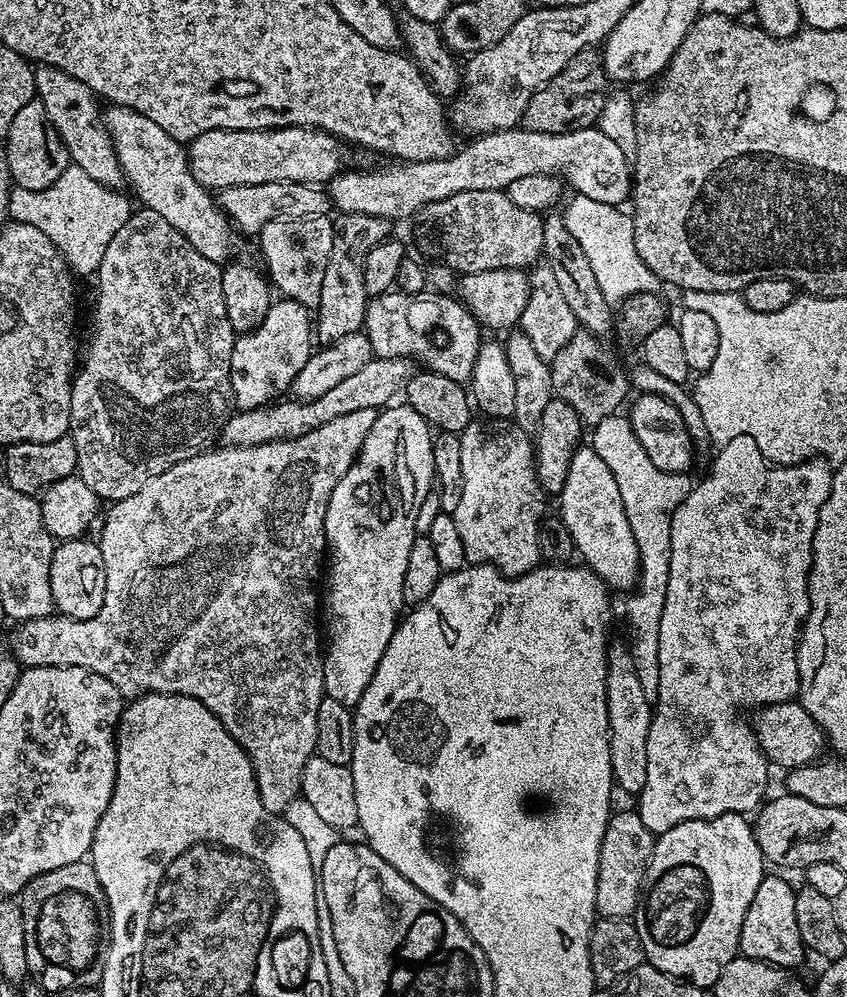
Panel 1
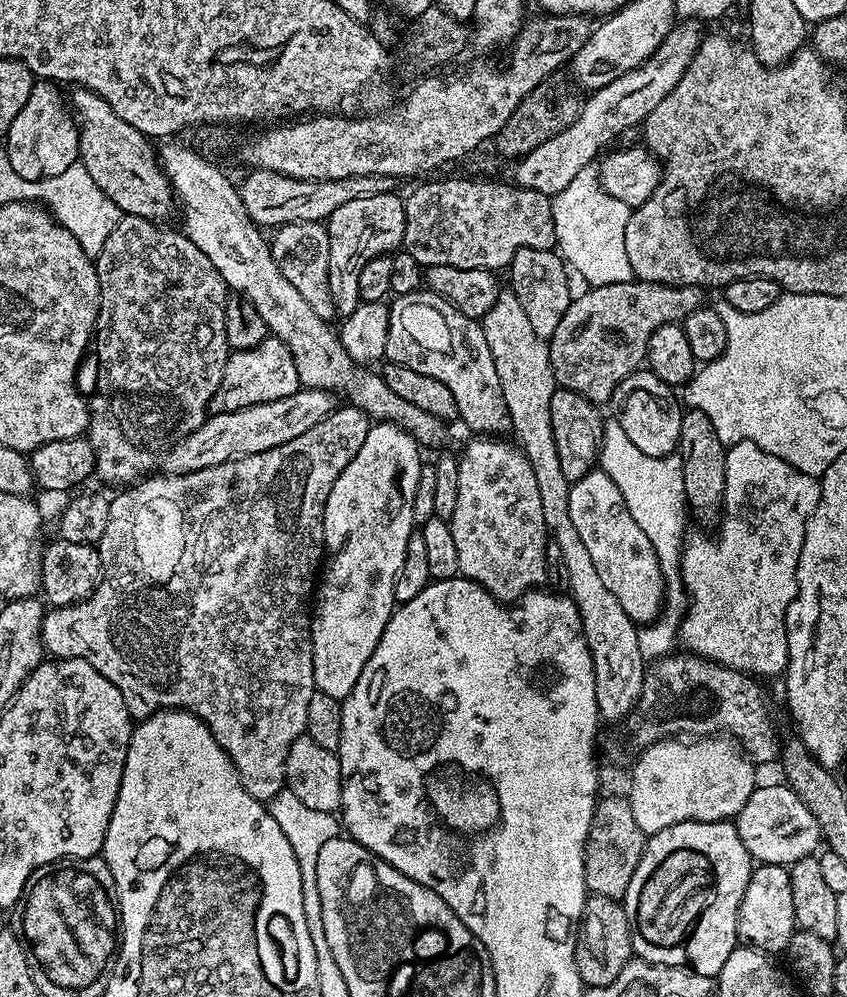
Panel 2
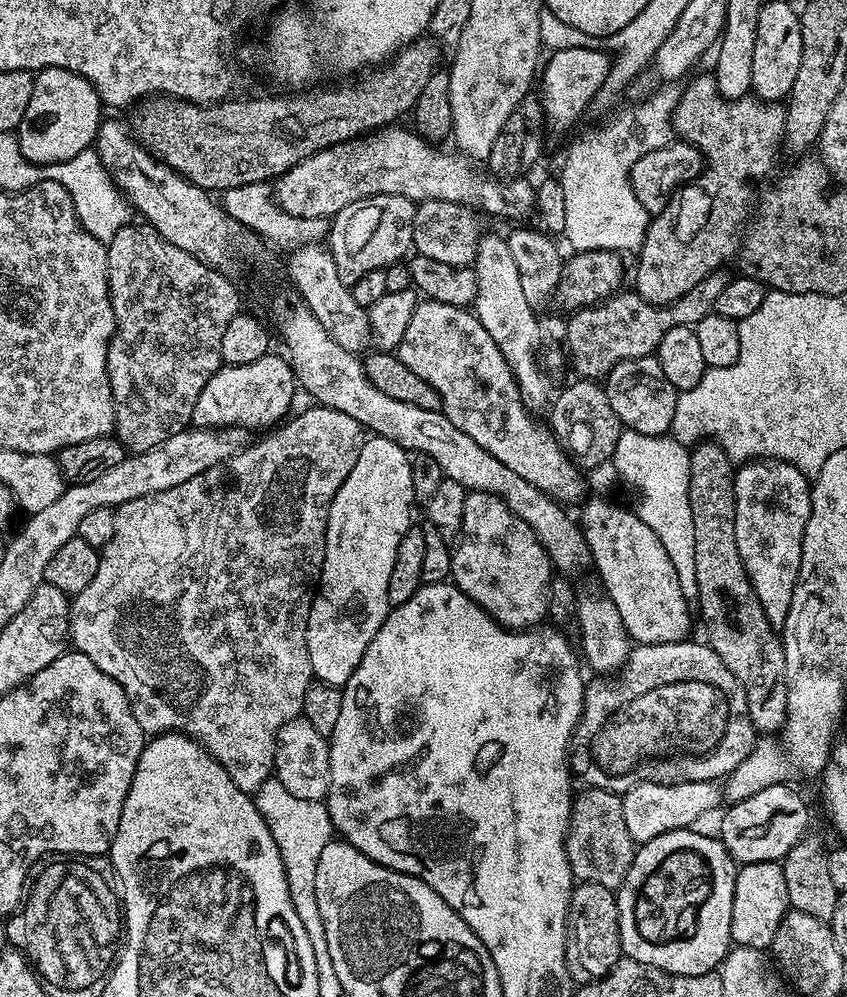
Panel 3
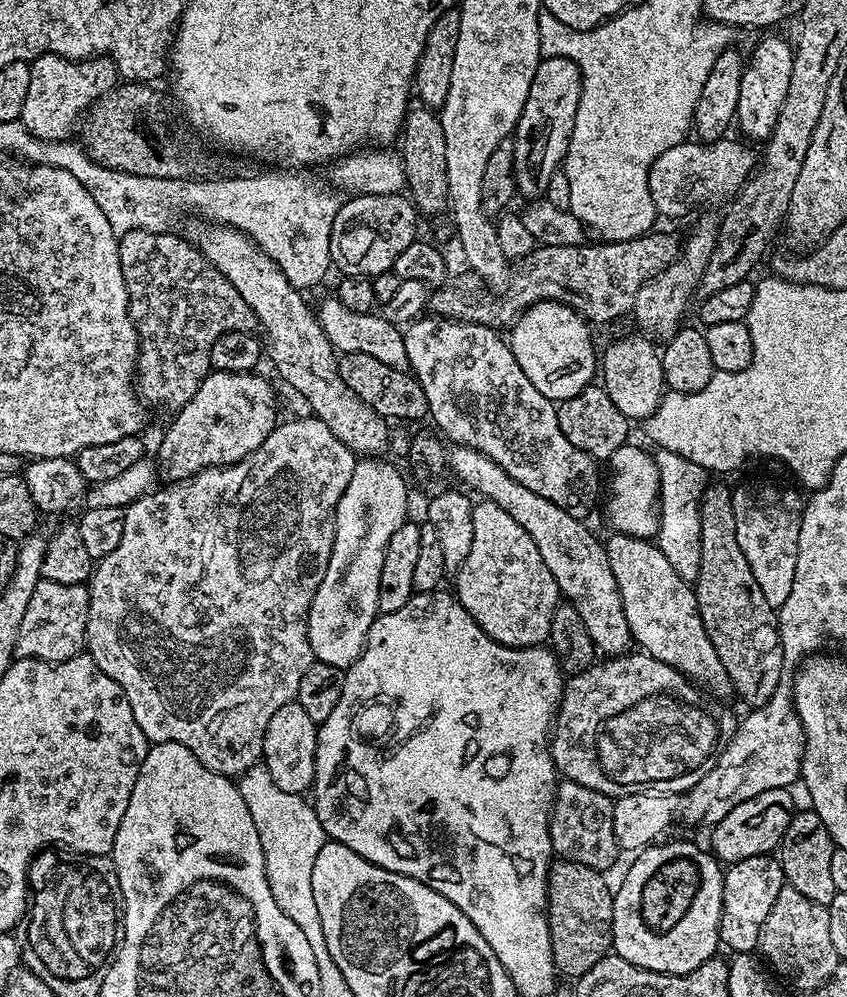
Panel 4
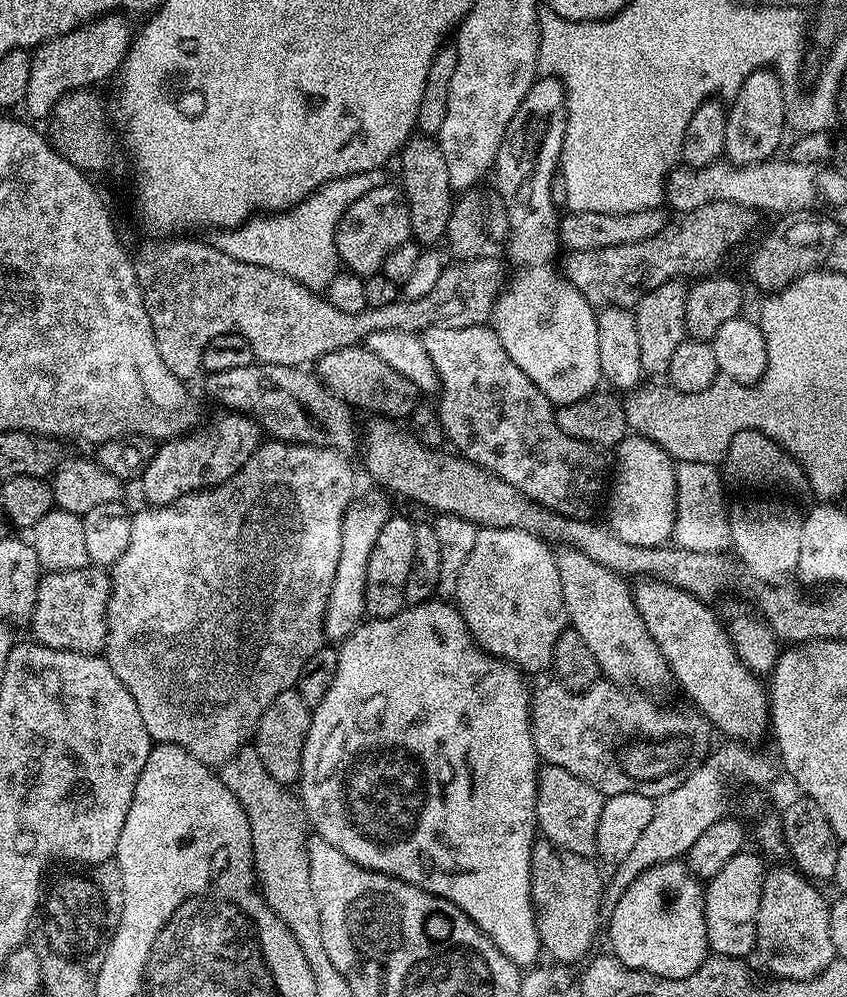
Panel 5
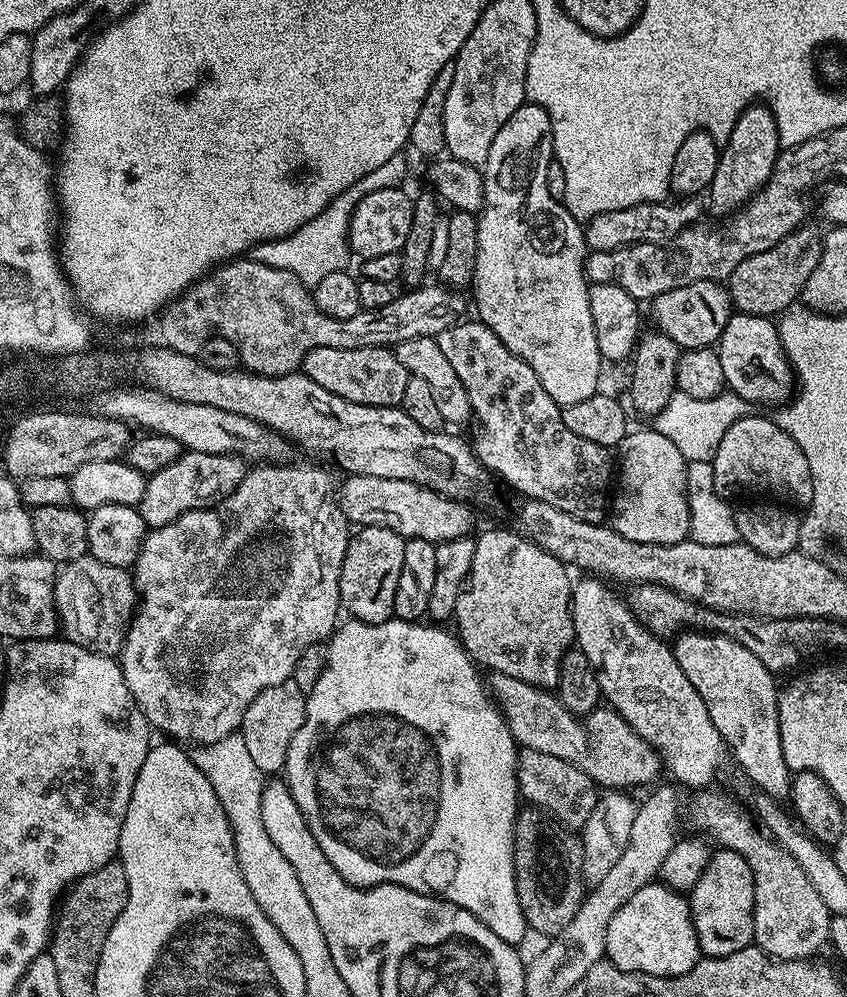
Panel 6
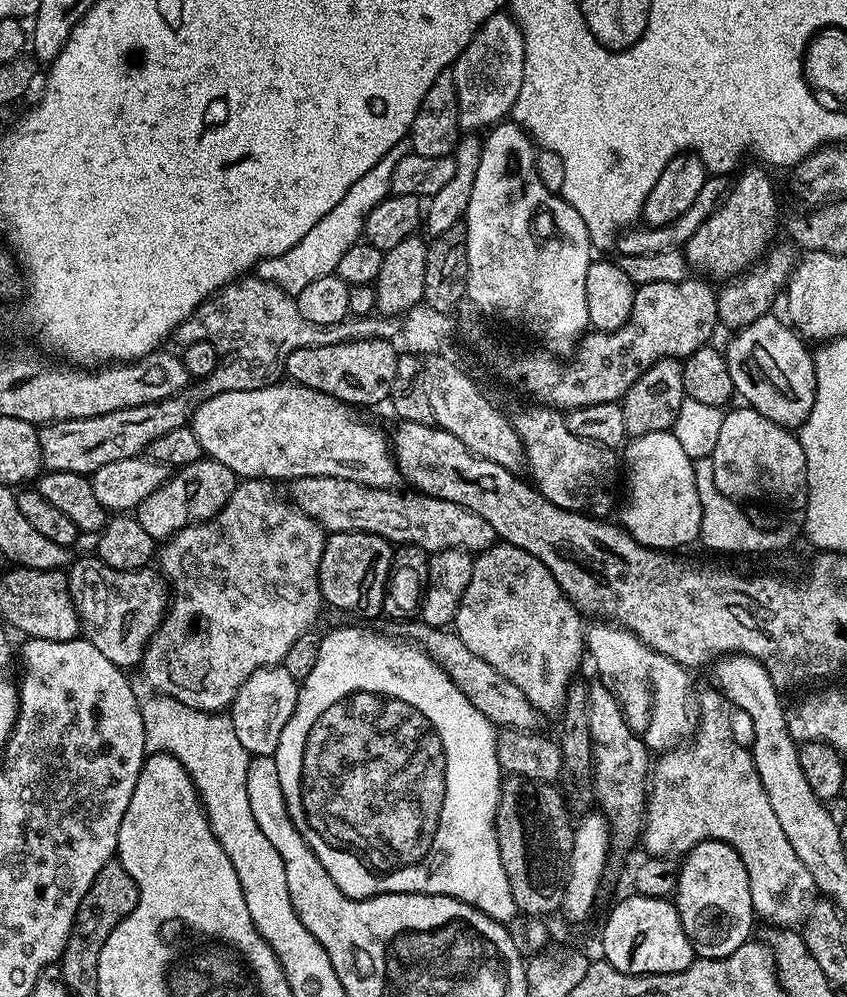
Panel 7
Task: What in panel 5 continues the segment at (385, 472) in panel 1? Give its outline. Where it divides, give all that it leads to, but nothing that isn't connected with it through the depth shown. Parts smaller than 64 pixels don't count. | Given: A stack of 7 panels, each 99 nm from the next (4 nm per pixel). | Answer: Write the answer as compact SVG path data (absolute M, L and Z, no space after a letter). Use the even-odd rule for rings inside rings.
M364 496L353 499L342 518L342 554L338 554L338 570L330 590L330 598L324 615L324 635L329 641L339 642L349 636L365 619L364 590L366 588L366 562L378 533L388 520L390 509L380 496Z

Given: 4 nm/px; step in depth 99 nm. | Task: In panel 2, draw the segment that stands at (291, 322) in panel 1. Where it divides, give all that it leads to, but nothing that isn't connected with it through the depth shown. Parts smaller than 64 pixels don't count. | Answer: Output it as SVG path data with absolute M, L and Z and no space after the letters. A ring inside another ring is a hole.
M270 334L258 346L229 355L222 382L212 399L211 411L229 412L242 410L246 406L258 406L262 402L278 402L278 398L299 392L301 387L290 350L279 338Z

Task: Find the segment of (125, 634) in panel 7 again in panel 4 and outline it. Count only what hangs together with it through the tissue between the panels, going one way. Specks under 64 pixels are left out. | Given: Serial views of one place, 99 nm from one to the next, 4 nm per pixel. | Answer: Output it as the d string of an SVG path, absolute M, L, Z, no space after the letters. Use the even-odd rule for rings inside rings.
M40 579L30 594L30 606L26 606L26 615L22 626L18 626L16 656L30 660L48 660L57 664L81 655L86 645L86 618L90 614L90 594L87 583L67 584Z

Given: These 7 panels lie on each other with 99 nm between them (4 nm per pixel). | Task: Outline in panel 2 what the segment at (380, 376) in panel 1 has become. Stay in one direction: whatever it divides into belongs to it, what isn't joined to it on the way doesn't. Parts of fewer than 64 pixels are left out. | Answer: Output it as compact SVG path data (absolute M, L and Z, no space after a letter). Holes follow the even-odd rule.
M301 387L299 392L278 398L278 402L262 402L258 406L246 406L242 410L229 412L212 412L202 422L202 426L198 426L198 430L191 432L185 440L179 440L173 448L167 449L167 471L174 476L190 474L194 470L206 470L206 466L218 466L222 462L274 450L274 446L294 442L294 438L306 434L310 426L318 426L318 422L335 412L337 407L338 400L333 393Z

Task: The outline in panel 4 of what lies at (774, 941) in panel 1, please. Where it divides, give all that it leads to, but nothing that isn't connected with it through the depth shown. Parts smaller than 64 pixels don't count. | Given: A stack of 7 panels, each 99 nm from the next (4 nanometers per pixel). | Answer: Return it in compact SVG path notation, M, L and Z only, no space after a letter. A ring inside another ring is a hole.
M769 854L766 856L755 856L754 858L742 858L738 862L727 865L724 873L724 885L722 886L722 918L720 919L720 943L726 949L729 948L729 953L735 954L737 952L755 953L760 947L760 935L762 934L762 922L766 922L766 914L770 914L770 909L774 906L775 899L778 898L778 890L786 887L784 878L784 871L780 865L779 859L775 855Z

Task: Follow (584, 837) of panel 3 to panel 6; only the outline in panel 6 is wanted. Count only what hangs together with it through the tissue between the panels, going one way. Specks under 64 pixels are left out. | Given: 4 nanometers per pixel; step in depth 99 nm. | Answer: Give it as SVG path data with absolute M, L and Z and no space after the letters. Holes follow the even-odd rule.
M519 749L516 777L521 797L531 807L547 812L557 825L569 830L582 829L598 801L598 786L585 772L578 770L578 766L538 750Z

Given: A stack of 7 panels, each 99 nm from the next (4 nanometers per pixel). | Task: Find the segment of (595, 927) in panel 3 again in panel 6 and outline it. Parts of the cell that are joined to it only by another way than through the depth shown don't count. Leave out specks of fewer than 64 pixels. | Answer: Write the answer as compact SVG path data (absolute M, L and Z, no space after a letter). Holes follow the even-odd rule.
M531 806L521 807L516 814L514 874L518 902L529 929L543 938L557 936L570 926L570 918L578 914L578 906L586 895L581 837L575 831L557 827L547 812Z

